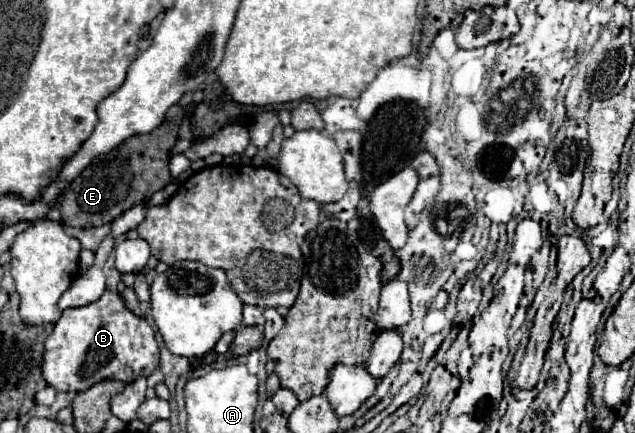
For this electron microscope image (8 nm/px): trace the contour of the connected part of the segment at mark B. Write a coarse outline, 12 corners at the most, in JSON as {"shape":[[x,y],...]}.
{"shape":[[119,292],[63,310],[43,378],[83,392],[159,366],[153,328]]}

